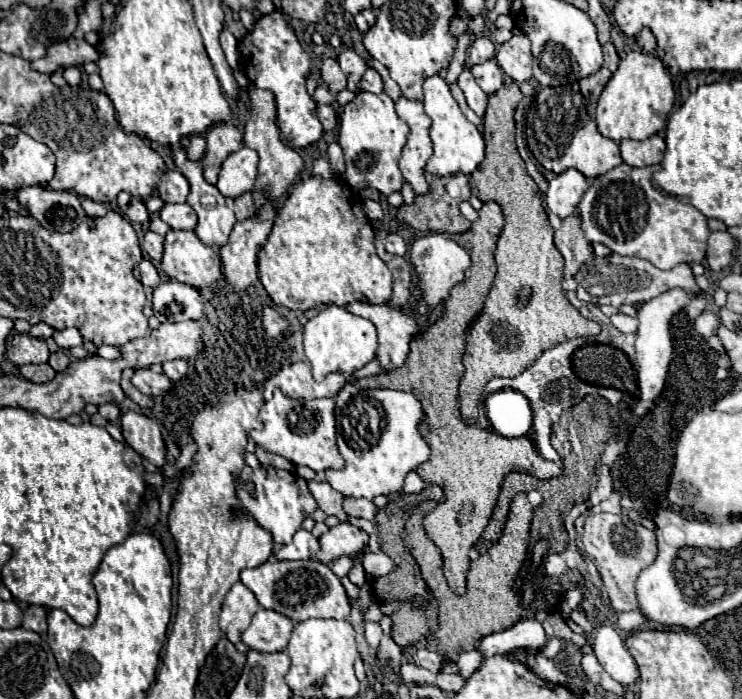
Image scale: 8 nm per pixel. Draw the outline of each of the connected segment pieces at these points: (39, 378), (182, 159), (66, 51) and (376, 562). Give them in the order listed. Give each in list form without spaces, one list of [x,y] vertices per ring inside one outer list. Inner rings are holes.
[[[28,364],[20,366],[20,376],[30,382],[50,382],[54,378],[54,370],[50,372],[50,364]]]
[[[178,144],[178,146],[172,146],[172,160],[174,160],[178,172],[184,174],[186,180],[188,180],[188,184],[190,184],[190,194],[188,194],[186,202],[188,202],[188,204],[194,208],[194,212],[198,214],[198,224],[196,224],[196,228],[194,228],[196,236],[198,236],[204,244],[208,244],[208,246],[212,246],[212,248],[224,246],[224,244],[228,242],[228,236],[230,236],[234,224],[236,224],[234,200],[222,196],[220,190],[218,190],[214,184],[206,182],[202,158],[200,158],[200,160],[190,160],[184,146],[180,146],[180,144]]]
[[[70,36],[64,42],[48,46],[46,56],[40,60],[32,60],[30,68],[36,72],[42,72],[42,74],[52,74],[58,68],[80,66],[80,64],[90,62],[90,60],[94,60],[94,62],[98,60],[96,46],[90,46],[88,42]]]
[[[384,552],[366,554],[364,556],[364,568],[368,572],[368,580],[374,580],[374,578],[380,578],[380,576],[390,574],[392,568],[394,568],[394,562]]]

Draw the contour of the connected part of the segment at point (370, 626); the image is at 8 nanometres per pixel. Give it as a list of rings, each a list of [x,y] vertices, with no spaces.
[[[366,622],[364,626],[364,636],[366,641],[375,648],[378,648],[383,637],[382,629],[377,622]]]

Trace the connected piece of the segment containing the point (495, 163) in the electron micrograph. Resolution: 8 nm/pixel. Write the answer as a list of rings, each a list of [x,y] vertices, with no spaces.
[[[510,82],[488,96],[484,114],[486,158],[470,176],[470,188],[476,198],[494,200],[504,212],[504,228],[500,232],[494,260],[496,278],[486,298],[482,314],[476,318],[466,336],[464,376],[460,382],[460,414],[468,424],[476,424],[478,406],[484,386],[492,378],[512,378],[528,368],[544,350],[576,338],[596,336],[600,326],[572,308],[562,292],[564,258],[552,242],[552,226],[542,206],[540,190],[528,176],[524,162],[514,144],[514,108],[522,100],[520,88]]]

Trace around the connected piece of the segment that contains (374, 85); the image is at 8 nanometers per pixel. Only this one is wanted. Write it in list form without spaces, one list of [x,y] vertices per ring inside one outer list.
[[[368,68],[360,80],[360,90],[366,90],[366,92],[382,92],[382,78],[380,74],[374,70],[374,68]]]

